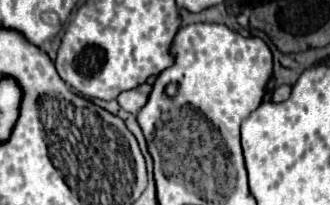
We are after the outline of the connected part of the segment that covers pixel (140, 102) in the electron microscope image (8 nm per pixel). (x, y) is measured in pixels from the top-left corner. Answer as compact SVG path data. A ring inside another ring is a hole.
M142 84L140 88L136 88L132 92L122 92L118 96L118 104L130 114L138 114L144 108L144 104L148 102L150 92L152 92L152 84Z

